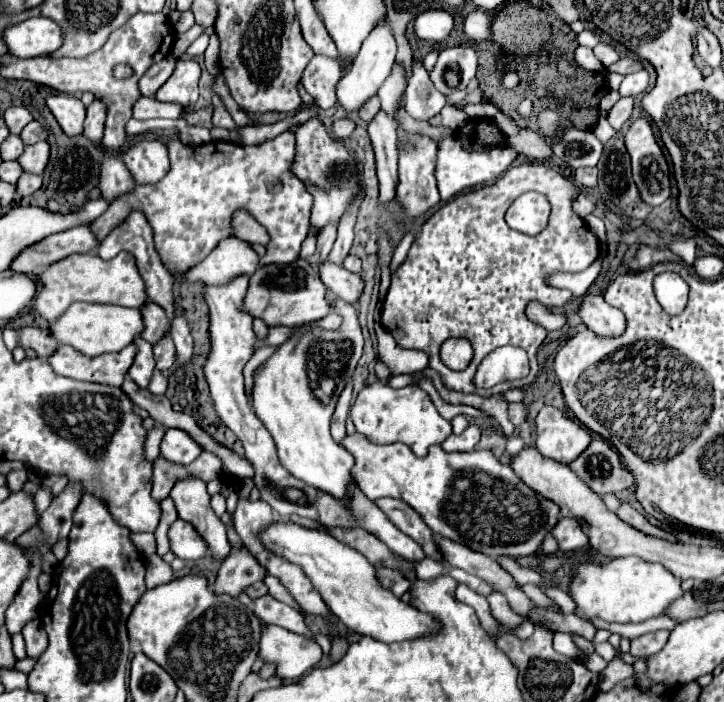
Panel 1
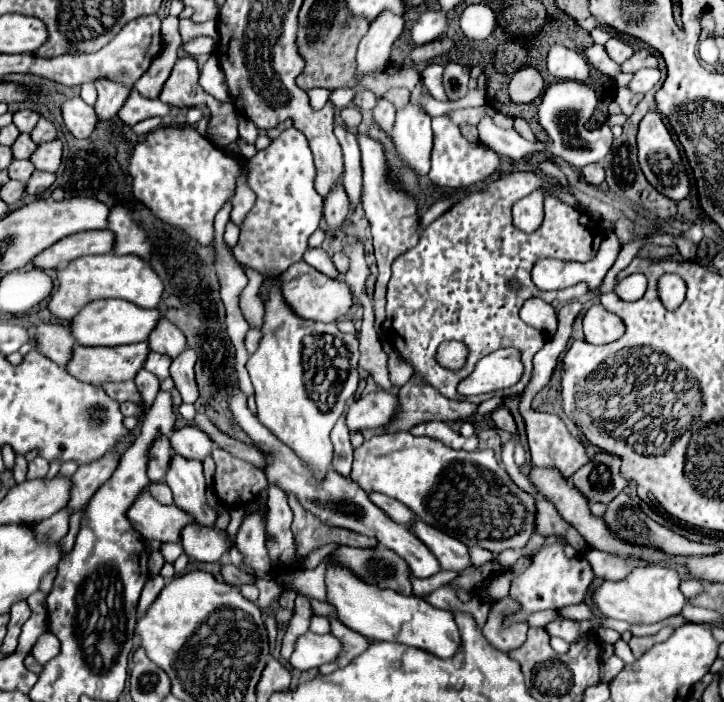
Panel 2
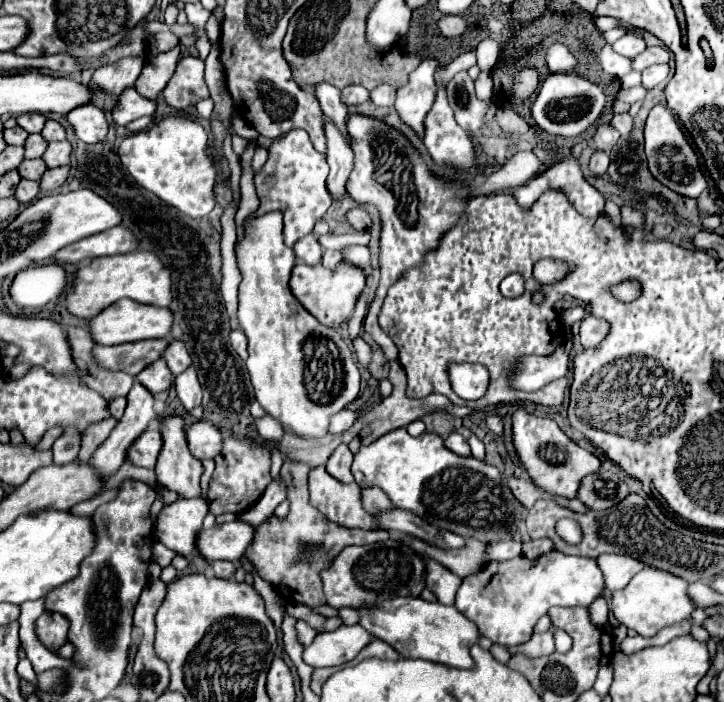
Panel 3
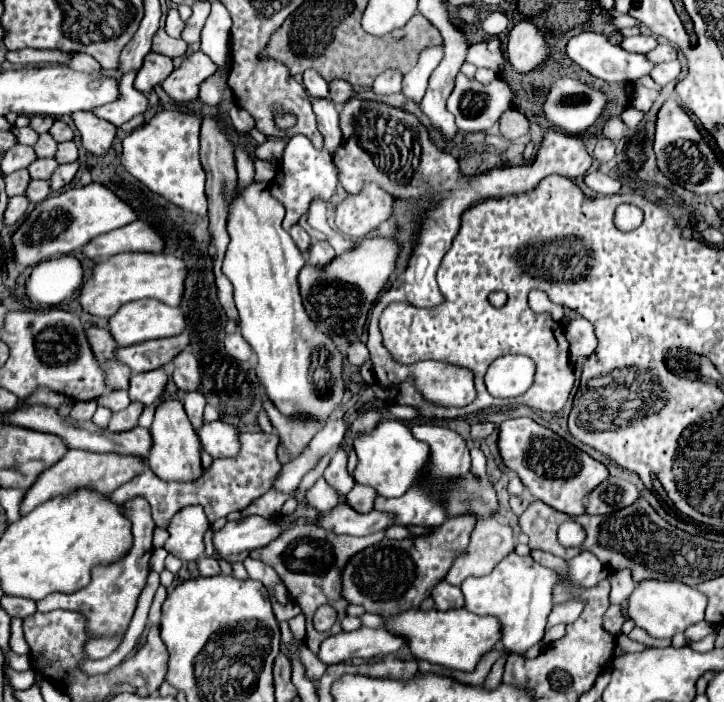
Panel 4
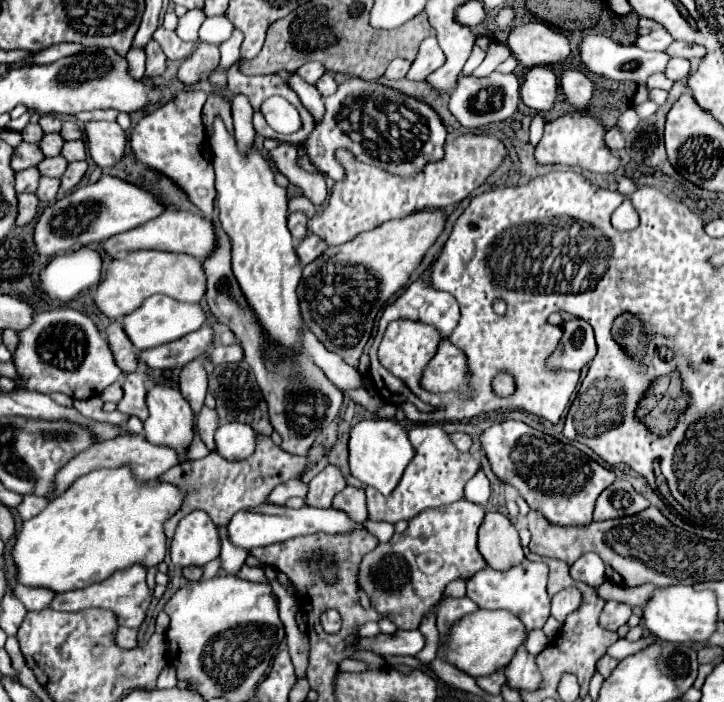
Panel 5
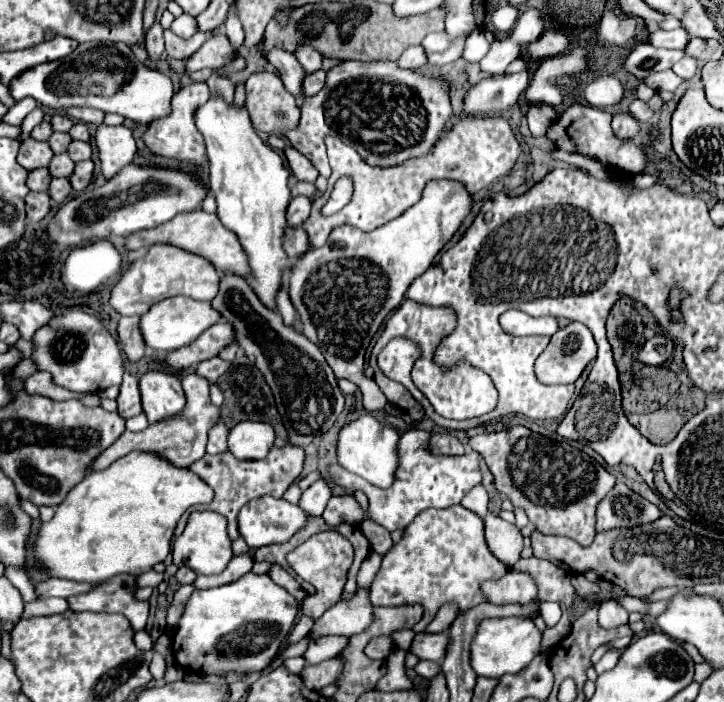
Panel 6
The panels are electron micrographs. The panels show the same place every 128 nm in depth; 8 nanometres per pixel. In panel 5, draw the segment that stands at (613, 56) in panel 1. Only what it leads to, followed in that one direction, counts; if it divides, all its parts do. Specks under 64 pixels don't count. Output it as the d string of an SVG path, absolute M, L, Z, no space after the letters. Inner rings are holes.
M654 28L650 34L638 36L634 42L634 46L642 50L666 50L670 44L672 44L672 36L668 36L664 28Z

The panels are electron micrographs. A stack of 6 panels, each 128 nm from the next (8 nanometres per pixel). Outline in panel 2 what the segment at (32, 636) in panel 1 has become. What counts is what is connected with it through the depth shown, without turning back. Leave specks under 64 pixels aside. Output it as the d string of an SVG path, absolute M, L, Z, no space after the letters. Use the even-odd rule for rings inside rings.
M50 631L44 632L36 644L32 646L30 654L40 662L40 664L46 664L48 660L52 660L52 656L56 656L60 652L60 642L56 640L56 636L52 636Z

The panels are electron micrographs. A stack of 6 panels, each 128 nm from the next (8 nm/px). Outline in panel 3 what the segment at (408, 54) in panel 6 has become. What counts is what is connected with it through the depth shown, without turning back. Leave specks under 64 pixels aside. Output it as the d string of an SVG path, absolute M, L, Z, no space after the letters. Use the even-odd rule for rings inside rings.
M348 86L342 90L342 96L348 106L356 106L356 104L364 104L370 100L370 90L362 86ZM378 86L376 90L372 90L372 102L376 106L384 106L384 108L392 108L396 98L396 90L392 86Z

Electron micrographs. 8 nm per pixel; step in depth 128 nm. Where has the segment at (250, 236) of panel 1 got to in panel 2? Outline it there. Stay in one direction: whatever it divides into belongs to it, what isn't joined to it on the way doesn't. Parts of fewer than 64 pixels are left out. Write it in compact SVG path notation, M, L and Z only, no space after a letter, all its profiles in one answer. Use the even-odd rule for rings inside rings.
M244 176L238 178L238 188L236 188L236 196L232 198L232 212L230 212L230 222L236 226L242 226L246 214L250 212L250 208L254 206L256 196L254 192L246 186Z

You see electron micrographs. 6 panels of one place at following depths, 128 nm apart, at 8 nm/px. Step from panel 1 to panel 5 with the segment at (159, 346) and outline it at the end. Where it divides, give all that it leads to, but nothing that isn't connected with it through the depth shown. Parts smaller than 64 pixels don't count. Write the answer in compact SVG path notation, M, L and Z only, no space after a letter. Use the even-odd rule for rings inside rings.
M132 372L124 380L124 398L118 402L118 410L126 412L130 416L138 416L140 420L148 418L148 408L146 408L146 374Z

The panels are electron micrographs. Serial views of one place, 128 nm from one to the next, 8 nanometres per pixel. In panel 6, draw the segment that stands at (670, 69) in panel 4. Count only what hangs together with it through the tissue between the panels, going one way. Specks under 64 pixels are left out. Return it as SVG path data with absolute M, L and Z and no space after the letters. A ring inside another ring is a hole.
M684 56L680 62L676 62L676 64L672 66L672 70L674 70L674 74L678 74L680 78L690 80L690 78L696 74L696 64L698 64L698 60L694 60L694 58L690 58L690 56Z

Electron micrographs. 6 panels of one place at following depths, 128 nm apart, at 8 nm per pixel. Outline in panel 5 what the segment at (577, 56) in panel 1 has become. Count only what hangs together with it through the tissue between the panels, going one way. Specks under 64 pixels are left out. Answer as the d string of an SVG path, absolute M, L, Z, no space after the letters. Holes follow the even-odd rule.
M586 36L578 44L578 52L580 52L582 64L590 72L600 74L604 78L612 78L616 82L636 82L636 84L646 84L646 78L650 74L662 72L670 60L664 52L646 52L636 46L622 46L622 44L616 44L608 36Z

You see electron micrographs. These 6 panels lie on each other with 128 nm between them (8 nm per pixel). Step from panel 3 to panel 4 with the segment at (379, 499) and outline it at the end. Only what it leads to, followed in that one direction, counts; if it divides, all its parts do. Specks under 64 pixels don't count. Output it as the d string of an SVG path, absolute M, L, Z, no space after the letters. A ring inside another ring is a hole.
M356 484L348 494L348 504L356 510L356 512L370 512L374 508L374 500L378 496L378 492L372 486L364 486L364 484Z

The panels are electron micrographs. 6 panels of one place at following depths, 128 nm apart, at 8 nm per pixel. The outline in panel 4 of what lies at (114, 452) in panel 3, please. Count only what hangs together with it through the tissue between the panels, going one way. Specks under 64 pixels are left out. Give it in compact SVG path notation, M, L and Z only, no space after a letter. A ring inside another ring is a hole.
M132 402L126 410L112 414L112 420L110 420L108 430L110 430L110 432L128 432L128 430L136 428L142 410L144 410L144 404Z

